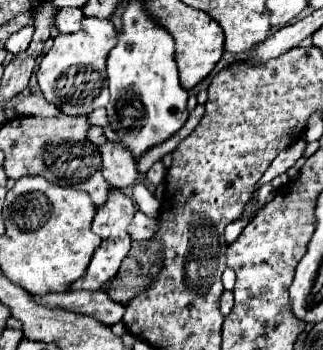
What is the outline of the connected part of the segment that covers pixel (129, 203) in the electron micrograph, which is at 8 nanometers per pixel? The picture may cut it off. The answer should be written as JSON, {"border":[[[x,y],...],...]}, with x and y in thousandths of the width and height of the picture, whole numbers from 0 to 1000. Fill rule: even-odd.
{"border":[[[344,537],[337,560],[331,560],[331,577],[300,594],[294,623],[288,623],[288,663],[294,663],[319,691],[313,691],[307,709],[288,720],[288,737],[282,737],[282,754],[276,754],[263,789],[245,794],[232,811],[220,811],[220,829],[282,829],[282,834],[288,834],[288,829],[313,829],[313,823],[325,817],[325,806],[344,800],[344,794],[362,783],[362,771],[368,771],[381,737],[393,731],[393,720],[399,720],[399,709],[406,709],[406,680],[399,680],[399,669],[393,669],[393,646],[399,646],[399,629],[412,623],[412,606],[418,606],[412,571],[393,566],[375,543]]]}

